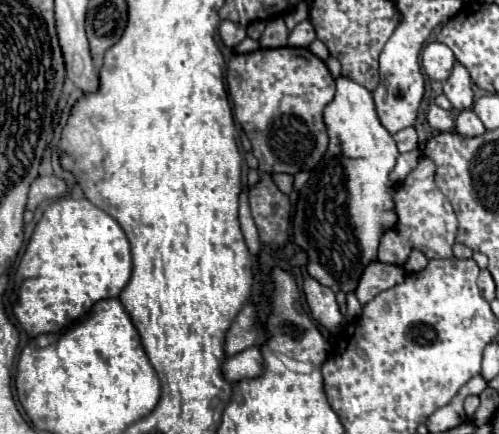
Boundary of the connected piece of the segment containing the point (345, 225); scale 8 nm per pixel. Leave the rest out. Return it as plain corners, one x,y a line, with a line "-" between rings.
346,76
336,78
334,100
324,108
324,124
330,136
330,146
316,170
312,172
310,180
300,190
292,226
296,244
308,252
308,274
332,292
346,294
356,290
364,266
376,260
382,232
396,224
396,214
392,212
394,190
388,180
388,174
394,168
400,152
396,148
394,138
388,134
388,130
380,124
376,116
372,94

